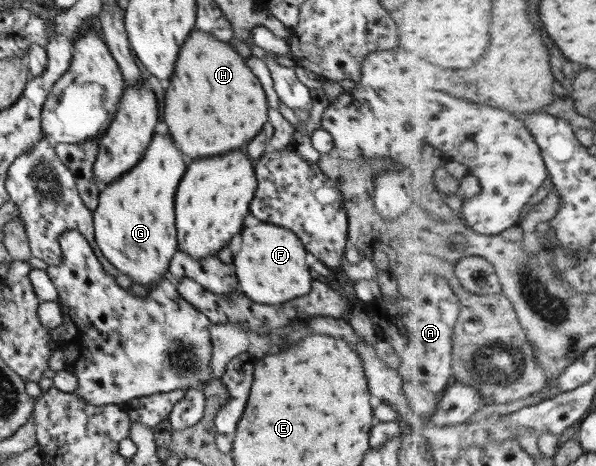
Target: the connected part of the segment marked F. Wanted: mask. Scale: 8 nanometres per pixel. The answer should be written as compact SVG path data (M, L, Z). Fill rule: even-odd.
M260 222L241 231L239 251L233 255L233 271L245 297L265 305L277 305L309 293L311 276L303 261L305 249L295 233L272 223Z

